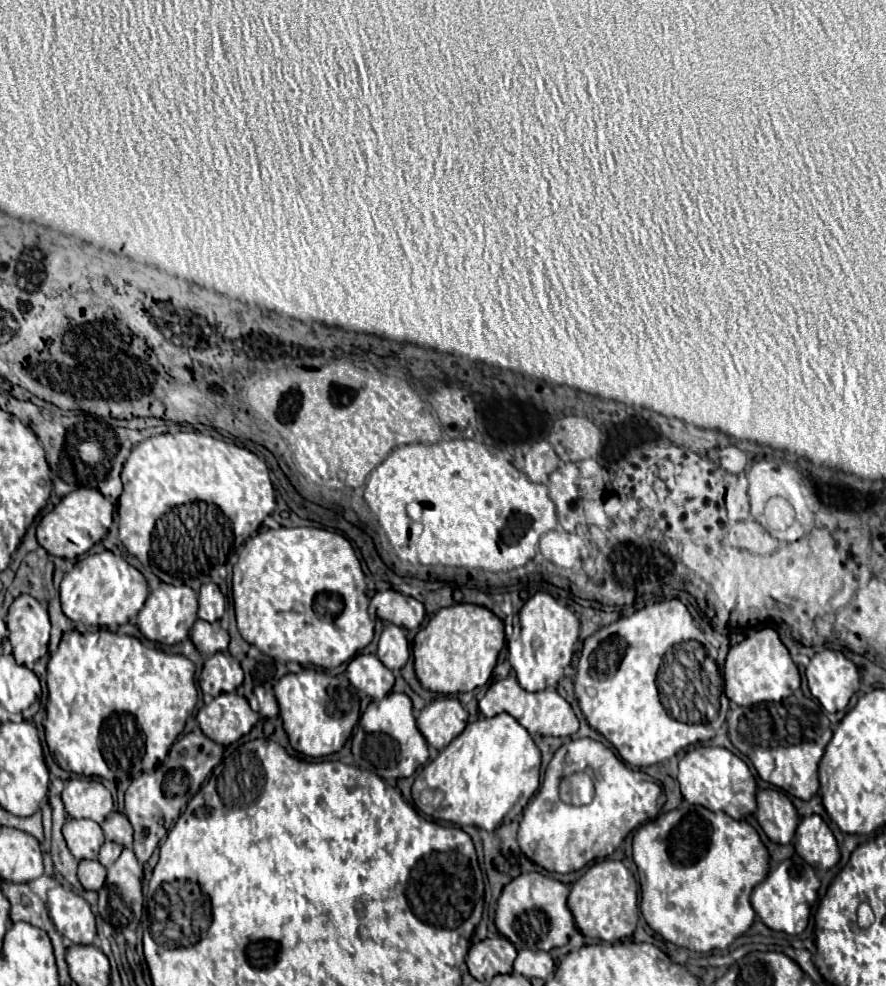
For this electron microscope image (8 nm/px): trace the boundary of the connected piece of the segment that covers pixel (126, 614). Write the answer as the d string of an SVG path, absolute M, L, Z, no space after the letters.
M103 551L99 555L89 555L81 559L73 571L69 571L61 581L61 605L63 613L71 621L81 621L83 625L99 625L99 627L117 627L131 621L131 617L137 617L141 611L149 587L145 577L129 565L123 557L113 555L111 551Z

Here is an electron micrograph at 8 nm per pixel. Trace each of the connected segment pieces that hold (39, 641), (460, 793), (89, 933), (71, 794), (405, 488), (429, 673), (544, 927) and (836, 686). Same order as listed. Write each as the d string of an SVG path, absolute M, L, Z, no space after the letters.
M19 595L13 601L9 607L7 629L13 657L19 665L35 665L37 659L47 655L51 623L47 609L35 597Z
M509 713L480 717L421 769L413 783L413 801L435 819L495 831L521 797L537 791L539 767L541 751L515 717Z
M61 885L51 887L47 891L47 909L51 921L63 937L69 937L79 945L93 943L97 935L95 915L81 895L71 893L71 889L65 889Z
M69 779L63 789L63 803L65 803L65 809L71 817L93 819L97 823L101 823L107 817L107 813L113 810L112 794L97 779L85 779L85 781L83 779Z
M445 439L445 441L439 441L439 443L431 443L431 445L423 445L423 443L411 443L411 445L401 445L397 449L393 449L389 453L389 457L371 471L369 479L367 479L367 485L365 485L365 501L369 505L369 509L373 511L373 515L377 517L377 521L381 523L383 531L387 533L389 537L389 543L391 543L391 511L405 511L405 505L411 503L411 501L419 501L423 505L423 519L421 519L421 525L423 525L423 531L415 543L417 547L417 555L419 555L419 561L423 565L449 565L449 567L475 567L475 569L483 569L483 571L511 571L511 569L517 569L517 567L523 567L527 561L531 561L535 555L537 555L537 545L539 545L539 539L543 533L551 531L557 527L557 515L555 515L555 505L553 501L549 499L549 491L545 485L541 483L533 483L527 479L525 473L521 473L511 461L509 457L499 451L497 447L493 445L485 445L485 443L477 443L473 439Z
M459 603L437 611L429 625L421 629L413 641L415 673L421 685L437 693L463 693L473 691L489 681L497 655L505 645L503 621L487 607Z
M523 873L503 887L497 901L495 925L517 949L551 951L553 947L563 947L569 941L569 933L575 929L573 915L567 907L567 895L569 887L561 881L541 873Z
M831 649L813 655L805 675L813 697L817 697L823 709L829 713L845 709L861 683L857 665L841 651L835 653Z

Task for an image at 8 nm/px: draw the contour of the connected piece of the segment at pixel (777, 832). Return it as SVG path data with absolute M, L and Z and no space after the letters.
M763 789L757 793L757 821L773 843L787 845L795 835L799 815L783 791Z

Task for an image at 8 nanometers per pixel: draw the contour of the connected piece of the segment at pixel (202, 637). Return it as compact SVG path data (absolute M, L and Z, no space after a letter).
M197 619L191 629L191 641L197 647L197 651L207 657L207 655L227 649L229 633L217 623L207 623L203 619Z

